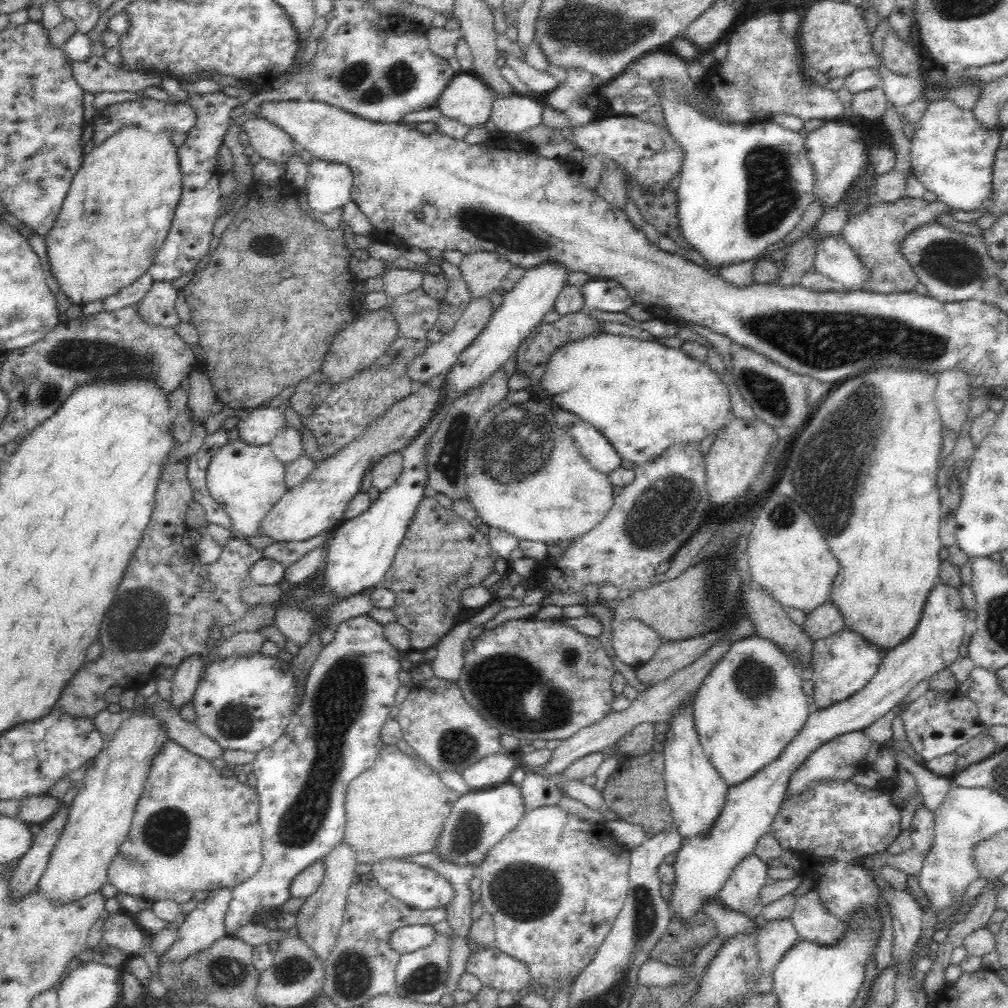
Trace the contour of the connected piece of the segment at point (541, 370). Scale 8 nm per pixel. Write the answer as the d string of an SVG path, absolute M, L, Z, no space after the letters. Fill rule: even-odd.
M576 311L573 313L568 313L561 315L558 320L552 323L540 323L536 326L536 329L524 340L524 343L518 348L518 351L515 352L516 359L516 371L525 376L528 379L527 390L531 393L533 400L539 401L542 405L552 408L557 408L556 401L550 397L548 391L542 389L542 378L546 374L546 368L548 368L548 362L552 358L552 354L556 350L560 349L566 344L571 344L572 342L577 342L578 340L601 336L605 333L604 321L599 321L593 317L590 319L583 315L584 311Z

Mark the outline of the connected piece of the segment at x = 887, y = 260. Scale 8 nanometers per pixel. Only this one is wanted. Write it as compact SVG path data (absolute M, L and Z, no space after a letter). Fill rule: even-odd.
M903 197L894 202L875 202L864 212L850 218L841 236L852 247L859 260L864 262L865 267L871 270L871 279L862 289L884 294L912 291L918 279L908 267L908 263L902 259L899 246L912 230L936 222L936 218L944 212L950 213L950 208L938 200L929 202L924 199Z

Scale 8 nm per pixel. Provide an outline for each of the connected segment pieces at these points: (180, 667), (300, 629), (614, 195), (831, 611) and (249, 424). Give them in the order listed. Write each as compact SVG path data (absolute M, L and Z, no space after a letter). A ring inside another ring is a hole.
M193 654L186 656L175 667L171 677L173 686L172 700L177 708L181 708L192 700L202 677L202 655Z
M291 604L275 608L274 625L300 648L304 648L314 634L314 620L308 612Z
M605 159L604 170L601 173L600 182L595 192L608 202L612 209L625 211L627 206L626 189L623 177L615 170L616 162Z
M830 599L806 615L806 621L802 626L805 628L806 634L810 635L812 639L818 640L846 627L846 619L844 619L844 615L840 614L838 605Z
M268 404L240 414L241 421L236 429L240 439L255 445L270 444L282 430L286 417L279 407Z

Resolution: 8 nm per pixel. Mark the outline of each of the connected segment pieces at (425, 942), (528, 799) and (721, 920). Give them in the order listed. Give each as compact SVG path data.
M412 924L391 932L388 944L402 956L427 947L432 942L434 933L430 924Z
M527 773L524 782L520 784L522 798L526 810L532 810L539 806L554 806L558 804L561 792L544 776Z
M710 900L704 906L704 912L716 923L718 932L723 932L728 937L736 933L745 933L754 927L758 927L756 920L750 919L746 914L732 912L724 908L718 901Z

